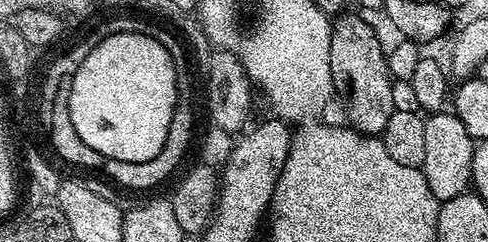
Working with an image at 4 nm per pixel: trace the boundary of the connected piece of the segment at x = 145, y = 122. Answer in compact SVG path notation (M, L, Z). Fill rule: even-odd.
M136 32L111 35L95 44L81 66L70 75L70 79L71 123L73 128L77 128L77 136L81 136L89 148L101 152L103 158L122 162L144 162L161 152L177 101L176 59L168 57L161 43L149 35Z

